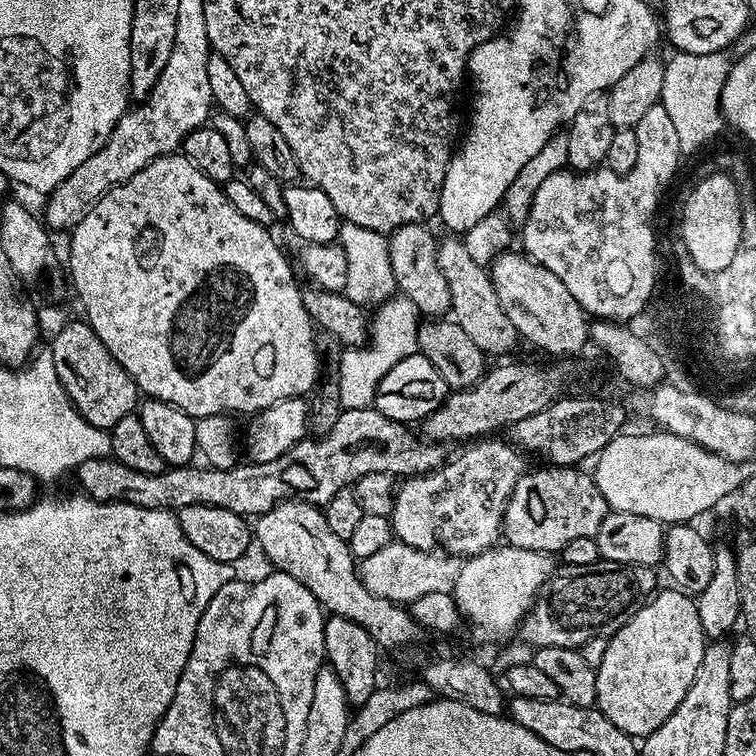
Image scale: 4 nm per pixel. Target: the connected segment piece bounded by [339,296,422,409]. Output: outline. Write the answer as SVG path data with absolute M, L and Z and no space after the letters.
M395 296L375 309L369 325L367 346L345 349L339 366L340 400L343 409L362 409L375 403L377 386L382 378L403 358L415 355L419 348L418 330L422 315L416 304L403 296Z

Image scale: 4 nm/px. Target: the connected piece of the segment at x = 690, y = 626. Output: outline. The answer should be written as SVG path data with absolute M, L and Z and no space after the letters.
M683 590L672 592L657 591L656 595L622 626L622 630L615 632L608 641L608 649L600 667L596 669L596 703L599 708L618 730L626 730L634 738L650 735L686 698L686 690L694 682L694 674L698 674L698 662L702 662L702 654L706 647L706 637L702 630L702 622L698 618L696 601Z

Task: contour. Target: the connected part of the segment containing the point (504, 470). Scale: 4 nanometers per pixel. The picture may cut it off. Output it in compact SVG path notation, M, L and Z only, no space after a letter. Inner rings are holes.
M500 438L481 439L479 442L465 447L468 449L466 449L465 452L457 458L457 460L449 459L443 468L437 468L435 472L426 476L417 476L415 478L405 479L403 483L397 487L396 501L392 503L392 515L390 519L392 522L392 535L397 541L399 541L399 543L405 544L406 546L414 546L423 552L443 550L445 553L447 553L447 555L455 556L457 558L476 556L479 552L484 552L488 548L497 547L498 541L502 536L502 529L504 526L504 511L508 505L508 499L514 490L514 486L518 482L518 478L523 476L526 471L526 465L524 465L524 459L526 459L526 456L523 451L517 450L511 443L505 442L505 444L503 444L502 441L496 439Z

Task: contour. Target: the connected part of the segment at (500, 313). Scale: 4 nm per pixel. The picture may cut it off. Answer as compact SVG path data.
M441 239L439 241L437 262L446 276L447 285L450 286L451 315L456 324L462 326L462 330L466 330L466 334L470 334L470 338L474 338L474 346L481 348L489 357L507 357L504 355L515 344L518 344L518 337L510 318L506 318L506 314L498 302L496 285L492 283L489 269L471 260L463 239L448 239L452 240Z

